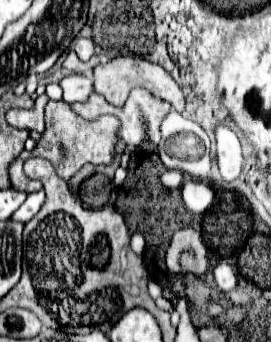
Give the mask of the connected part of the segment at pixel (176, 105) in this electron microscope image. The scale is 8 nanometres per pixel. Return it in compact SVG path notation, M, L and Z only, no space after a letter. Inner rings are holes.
M115 57L115 59L107 61L105 65L97 65L93 69L93 77L95 77L95 81L93 81L95 91L101 93L115 107L121 107L125 103L125 99L133 87L145 87L155 97L171 103L175 111L181 113L185 109L185 97L183 97L181 87L175 83L175 79L161 65L151 63L143 57Z

